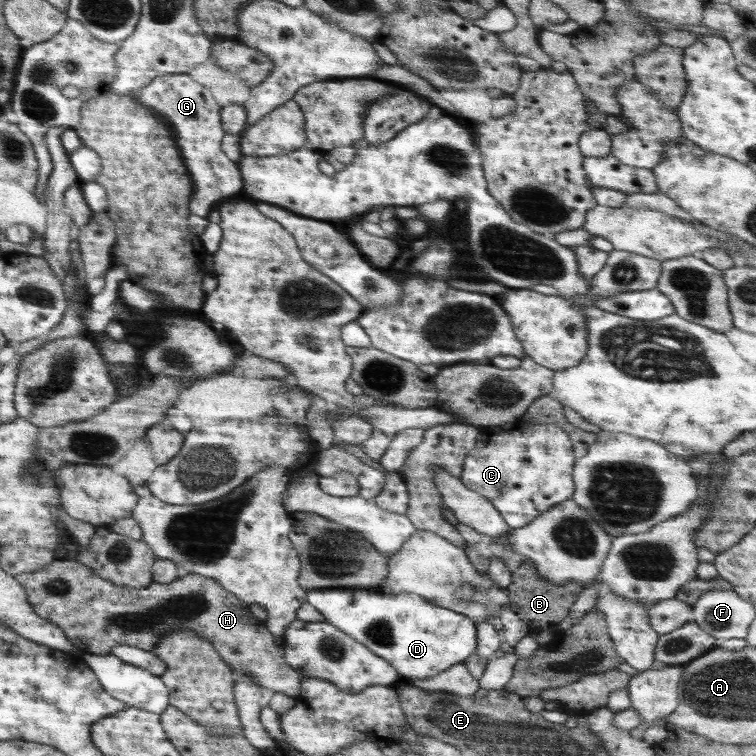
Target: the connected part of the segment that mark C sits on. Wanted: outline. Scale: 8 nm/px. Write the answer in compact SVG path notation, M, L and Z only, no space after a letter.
M518 420L500 426L480 427L479 436L473 450L470 450L463 464L460 480L464 486L487 498L498 510L503 520L512 529L521 529L539 515L573 498L575 484L572 478L576 455L569 435L552 424L530 423Z

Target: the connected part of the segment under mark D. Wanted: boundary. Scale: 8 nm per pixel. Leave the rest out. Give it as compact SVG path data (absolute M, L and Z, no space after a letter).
M311 590L306 603L314 606L332 626L387 660L402 678L435 677L454 664L464 662L478 644L472 619L410 592L376 594L366 590Z

